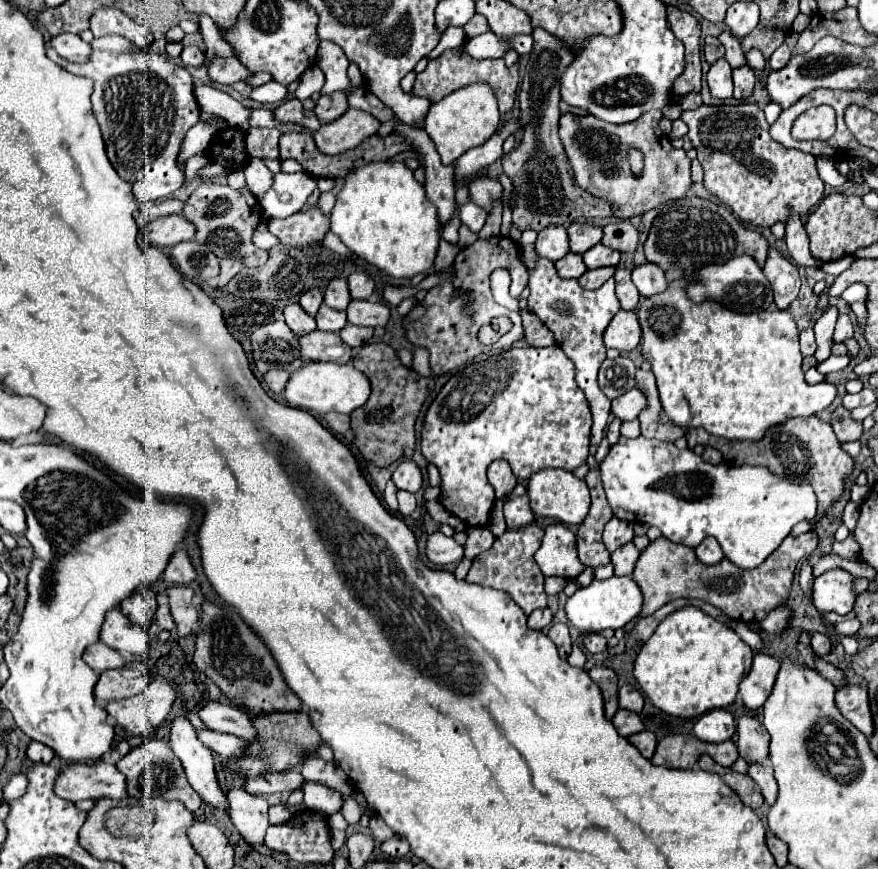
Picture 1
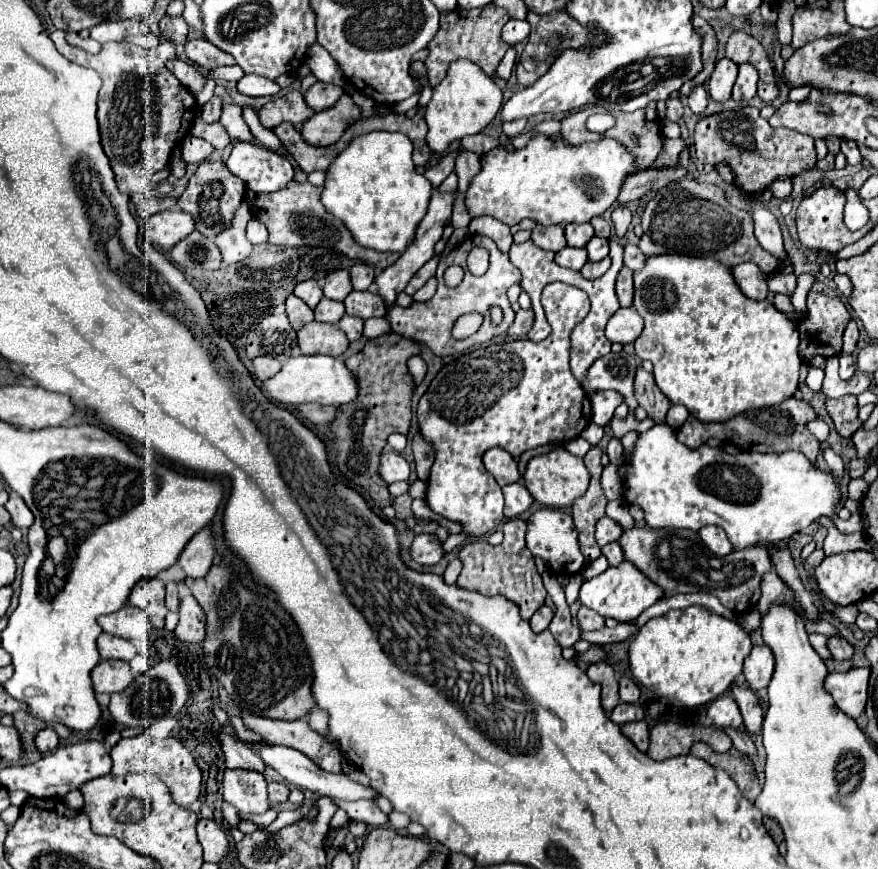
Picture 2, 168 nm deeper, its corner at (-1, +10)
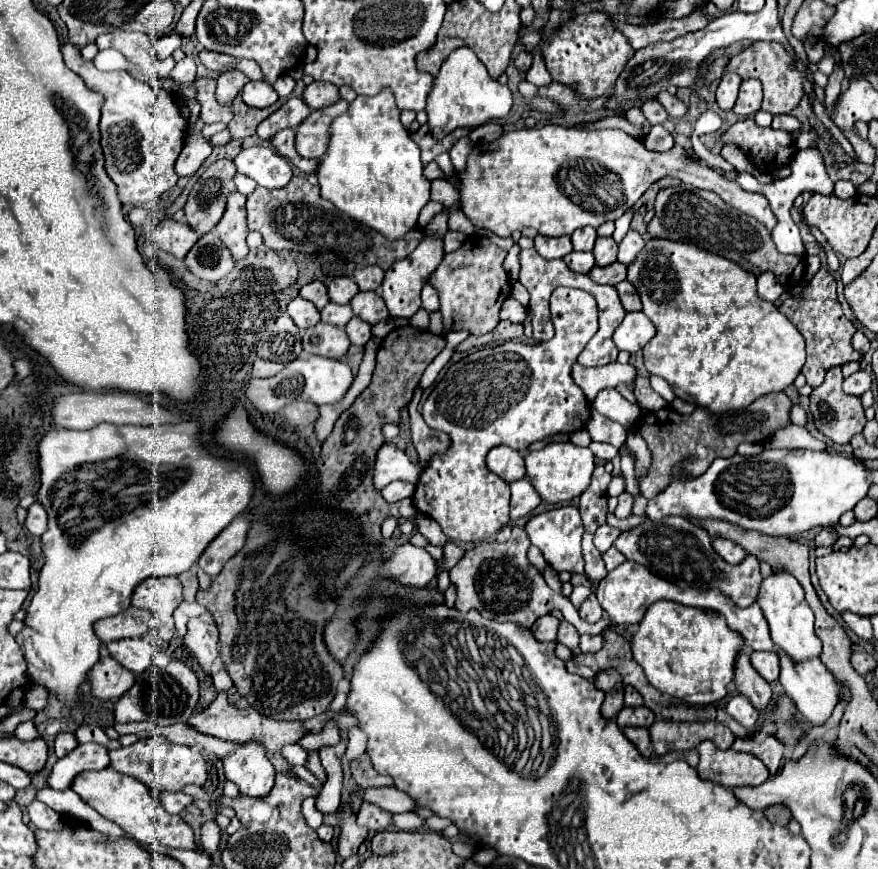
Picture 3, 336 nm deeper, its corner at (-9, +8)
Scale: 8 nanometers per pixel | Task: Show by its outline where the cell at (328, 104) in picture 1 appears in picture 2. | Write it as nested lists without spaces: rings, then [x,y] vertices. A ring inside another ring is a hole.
[[[316,82],[306,94],[306,102],[312,110],[320,112],[324,108],[330,108],[332,104],[336,104],[336,100],[340,100],[340,96],[344,94],[344,90],[336,84],[324,84],[324,82]]]

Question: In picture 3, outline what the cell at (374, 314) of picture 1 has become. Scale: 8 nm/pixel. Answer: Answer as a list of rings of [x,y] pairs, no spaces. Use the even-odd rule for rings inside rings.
[[[358,292],[350,300],[350,306],[354,310],[354,316],[362,318],[368,324],[376,324],[376,322],[388,318],[386,304],[376,292]]]

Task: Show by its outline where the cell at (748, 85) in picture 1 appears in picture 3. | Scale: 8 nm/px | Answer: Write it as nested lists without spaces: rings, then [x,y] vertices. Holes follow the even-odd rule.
[[[744,80],[740,86],[740,94],[736,100],[736,106],[732,108],[738,116],[746,118],[752,116],[760,110],[760,102],[762,102],[762,86],[760,80]]]

